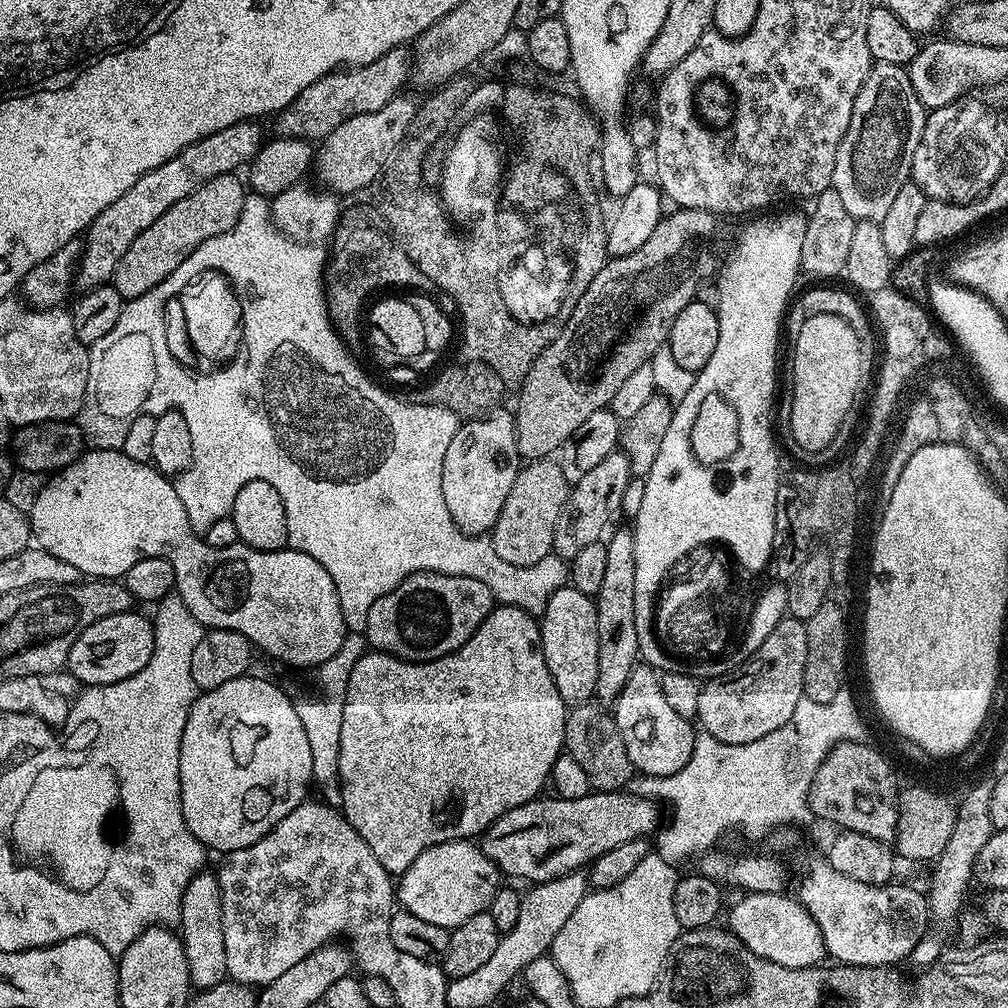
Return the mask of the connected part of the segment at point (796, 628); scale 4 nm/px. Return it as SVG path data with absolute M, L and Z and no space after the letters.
M785 615L784 620L778 622L774 634L770 634L770 638L766 638L766 642L762 642L759 650L747 657L733 672L720 672L703 681L698 700L699 727L720 742L744 744L755 742L758 738L765 737L770 731L785 725L794 710L797 709L799 700L804 698L807 649L807 623Z

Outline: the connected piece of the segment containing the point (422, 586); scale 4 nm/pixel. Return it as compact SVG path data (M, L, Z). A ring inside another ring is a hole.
M414 572L397 588L390 590L390 594L382 594L382 598L370 606L370 618L363 635L375 651L388 656L396 656L400 660L437 660L457 652L476 633L493 607L494 597L490 586L478 582L478 578L451 576L441 572Z

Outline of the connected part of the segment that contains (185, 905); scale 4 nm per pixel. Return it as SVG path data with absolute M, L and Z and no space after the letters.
M201 870L190 878L182 894L182 910L178 935L184 941L186 966L190 966L193 989L199 990L218 986L229 979L226 966L226 938L222 926L222 894L220 878L215 871Z

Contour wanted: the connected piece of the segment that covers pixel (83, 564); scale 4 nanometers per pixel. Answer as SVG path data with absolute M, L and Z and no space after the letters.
M92 448L80 455L70 466L66 466L58 473L49 475L43 490L38 494L38 498L32 507L30 532L39 547L45 548L50 554L54 554L54 558L62 558L62 562L70 562L70 566L74 566L88 578L102 580L123 578L126 570L130 570L130 566L134 566L134 562L142 562L142 558L166 558L166 562L170 562L170 566L174 566L175 591L182 598L186 610L190 610L190 614L194 614L194 618L198 618L205 629L234 630L245 636L259 651L261 648L266 655L273 656L274 659L281 660L284 664L293 664L296 668L319 669L321 664L324 664L330 658L334 658L334 654L338 654L338 650L344 641L346 629L342 618L342 606L338 598L338 590L334 586L334 578L330 578L330 574L326 574L326 566L322 566L322 562L318 562L315 556L302 554L287 546L279 548L276 552L263 552L239 542L229 548L210 546L198 535L196 529L190 526L190 518L186 518L186 506L182 506L182 498L178 498L175 483L156 468L153 468L151 463L143 464L142 462L134 462L134 458L126 458L126 454L120 448Z

